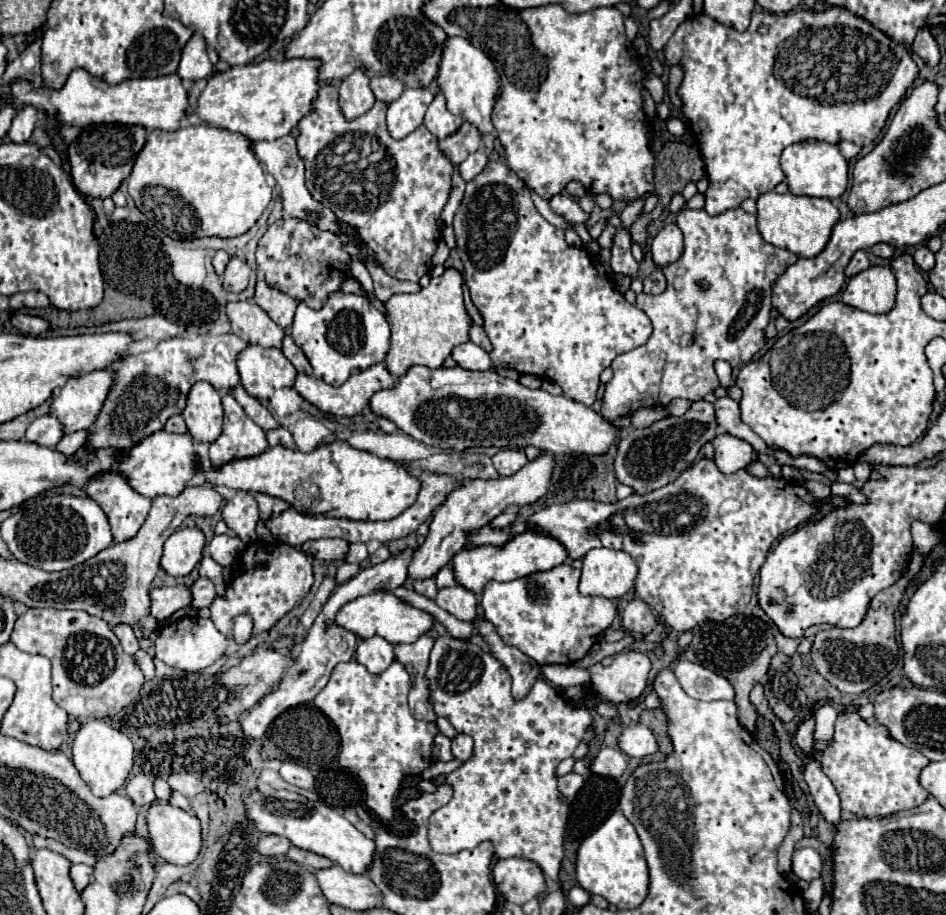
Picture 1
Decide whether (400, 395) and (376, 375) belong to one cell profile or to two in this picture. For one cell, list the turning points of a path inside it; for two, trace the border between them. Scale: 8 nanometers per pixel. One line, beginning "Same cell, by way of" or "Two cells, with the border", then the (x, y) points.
Two cells, with the border (370, 407), (371, 398), (381, 390), (388, 390), (394, 388), (396, 386), (396, 381)

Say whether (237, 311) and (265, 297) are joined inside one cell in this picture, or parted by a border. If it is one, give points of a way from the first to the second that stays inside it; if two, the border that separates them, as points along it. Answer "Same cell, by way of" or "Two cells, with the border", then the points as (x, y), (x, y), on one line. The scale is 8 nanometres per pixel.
Two cells, with the border (252, 299), (255, 304), (258, 304), (267, 312), (269, 318), (275, 324), (287, 330)

